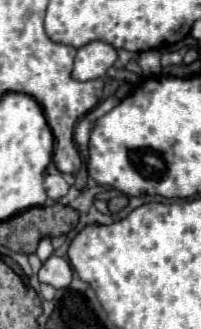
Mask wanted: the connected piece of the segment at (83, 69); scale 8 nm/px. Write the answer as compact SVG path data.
M92 41L78 49L74 59L72 77L76 81L92 81L102 79L116 61L116 49L112 45L106 45L104 41Z

